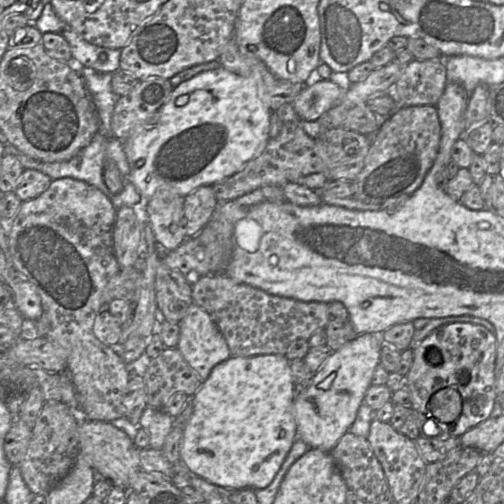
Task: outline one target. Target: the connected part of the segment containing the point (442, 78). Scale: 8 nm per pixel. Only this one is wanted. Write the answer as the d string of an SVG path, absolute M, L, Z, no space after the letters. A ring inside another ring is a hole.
M443 57L413 59L394 85L393 99L400 107L436 106L447 83Z

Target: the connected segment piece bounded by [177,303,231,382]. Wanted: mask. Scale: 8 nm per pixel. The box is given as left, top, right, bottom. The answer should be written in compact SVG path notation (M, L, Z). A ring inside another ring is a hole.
M196 303L179 322L177 349L202 382L212 369L231 357L228 344L212 318Z

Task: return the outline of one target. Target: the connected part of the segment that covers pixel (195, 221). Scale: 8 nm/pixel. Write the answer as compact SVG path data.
M209 185L201 186L184 197L183 209L187 238L197 235L203 229L219 203L212 186Z

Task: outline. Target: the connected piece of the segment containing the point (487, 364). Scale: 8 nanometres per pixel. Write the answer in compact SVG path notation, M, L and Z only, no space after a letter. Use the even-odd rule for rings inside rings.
M452 323L433 330L414 349L412 366L407 374L413 409L420 436L460 438L471 428L490 418L496 401L495 391L496 337L485 327L471 323ZM444 388L458 391L462 409L454 422L440 422L429 409L432 396Z

